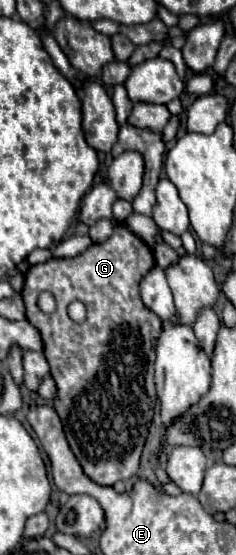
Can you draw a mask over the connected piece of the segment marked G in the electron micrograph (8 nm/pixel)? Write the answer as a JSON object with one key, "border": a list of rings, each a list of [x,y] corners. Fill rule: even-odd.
{"border":[[[117,224],[113,234],[105,242],[91,244],[83,254],[75,258],[51,258],[45,264],[31,266],[27,272],[29,278],[25,276],[25,286],[21,292],[25,302],[25,316],[41,334],[45,358],[51,366],[51,376],[57,384],[57,398],[53,406],[63,422],[67,442],[75,458],[79,460],[83,472],[101,486],[113,486],[115,482],[127,480],[137,474],[141,452],[153,420],[153,408],[157,402],[153,362],[157,336],[161,334],[161,318],[143,306],[139,298],[139,286],[135,282],[141,280],[153,266],[155,256],[151,248],[137,234],[129,232],[125,224]],[[43,290],[49,290],[57,300],[57,310],[53,314],[43,314],[37,306],[37,296]],[[73,300],[83,302],[87,308],[87,318],[81,324],[73,322],[67,314],[67,306]]]}

